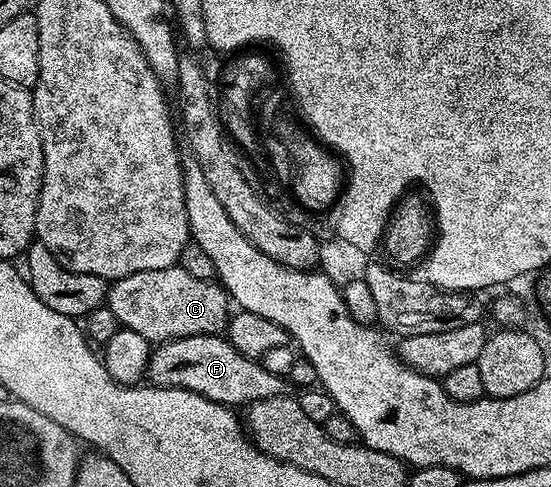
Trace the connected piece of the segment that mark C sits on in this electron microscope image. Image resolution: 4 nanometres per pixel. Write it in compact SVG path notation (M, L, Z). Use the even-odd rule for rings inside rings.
M182 267L166 270L142 270L115 281L108 289L106 306L119 318L121 325L138 330L159 346L168 340L187 336L214 336L223 333L230 319L230 297L223 284L215 279L203 280Z

